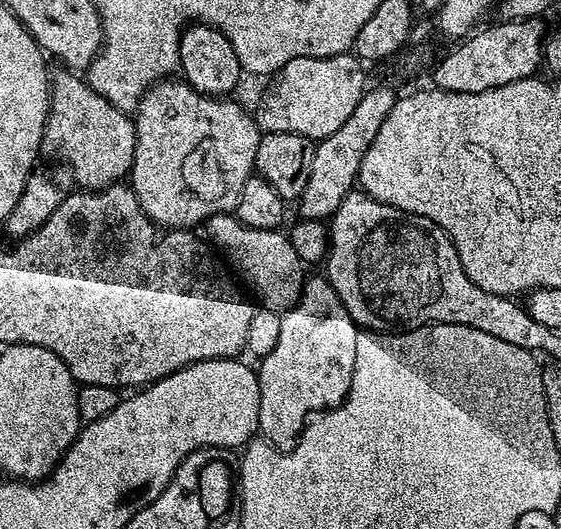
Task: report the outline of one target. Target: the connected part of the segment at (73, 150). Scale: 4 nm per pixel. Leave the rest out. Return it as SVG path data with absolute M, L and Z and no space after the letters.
M60 70L60 75L50 80L51 104L47 114L47 124L43 134L42 154L56 155L71 170L75 178L74 186L88 191L100 191L102 187L111 187L117 182L128 178L135 160L135 121L128 112L117 109L101 93L91 88L86 78Z

